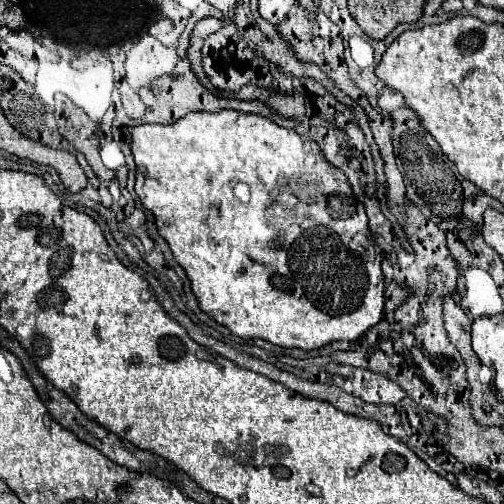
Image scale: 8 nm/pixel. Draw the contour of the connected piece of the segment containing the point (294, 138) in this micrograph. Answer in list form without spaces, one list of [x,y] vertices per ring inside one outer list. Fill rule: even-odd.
[[[220,110],[216,114],[190,112],[188,116],[176,120],[174,124],[136,126],[132,130],[132,154],[138,170],[136,186],[134,186],[136,194],[140,196],[144,208],[156,216],[156,226],[160,234],[166,238],[166,242],[170,244],[174,260],[186,270],[200,308],[208,316],[212,316],[218,324],[226,326],[232,334],[240,338],[264,338],[284,348],[314,350],[334,340],[356,340],[362,334],[366,334],[374,324],[380,322],[384,312],[384,286],[386,286],[384,272],[382,272],[382,260],[384,260],[382,248],[378,246],[378,242],[374,240],[368,228],[366,210],[362,202],[356,200],[348,178],[342,174],[342,170],[326,162],[322,148],[312,138],[304,138],[296,130],[278,126],[276,122],[260,114],[242,114],[236,110]],[[358,234],[368,238],[368,244],[374,250],[374,258],[366,258],[366,254],[358,254],[350,248],[350,242]]]

